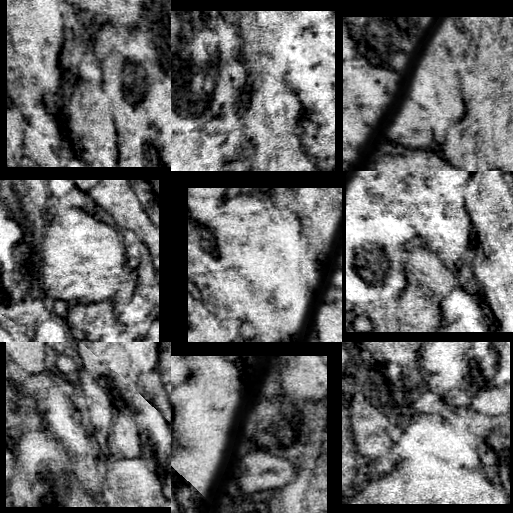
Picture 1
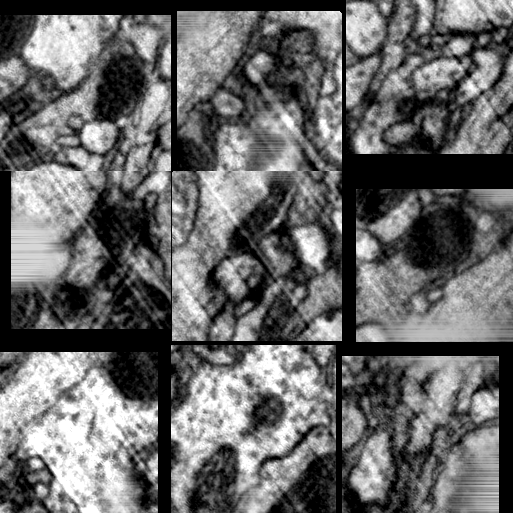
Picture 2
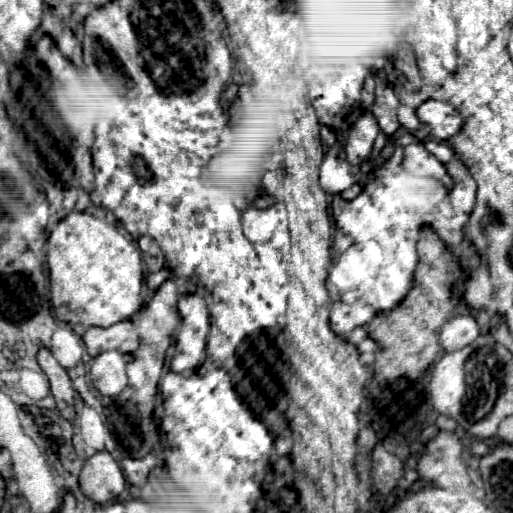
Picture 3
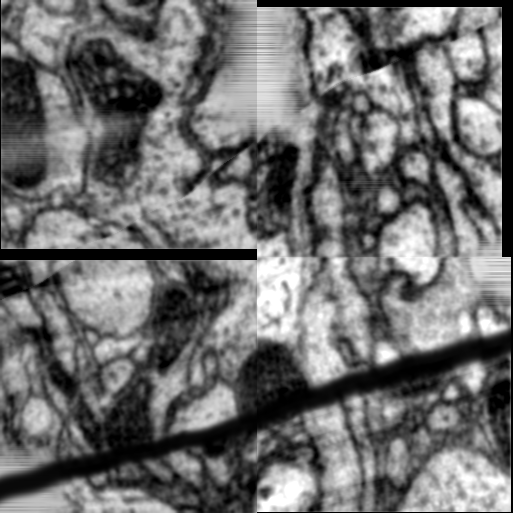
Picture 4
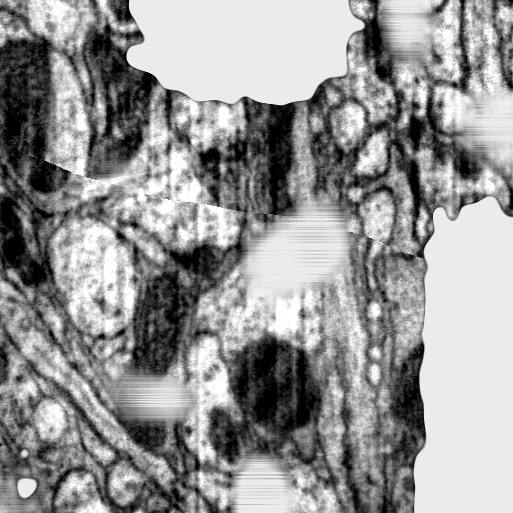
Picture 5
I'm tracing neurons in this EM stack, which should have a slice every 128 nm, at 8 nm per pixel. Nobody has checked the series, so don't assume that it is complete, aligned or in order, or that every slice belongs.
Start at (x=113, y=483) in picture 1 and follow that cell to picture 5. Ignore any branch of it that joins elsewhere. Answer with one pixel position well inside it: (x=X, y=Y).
(x=125, y=483)

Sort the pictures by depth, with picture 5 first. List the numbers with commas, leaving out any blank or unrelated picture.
5, 4, 2, 3, 1

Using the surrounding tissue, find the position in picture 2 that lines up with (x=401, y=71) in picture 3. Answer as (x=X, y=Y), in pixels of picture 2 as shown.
(x=355, y=98)

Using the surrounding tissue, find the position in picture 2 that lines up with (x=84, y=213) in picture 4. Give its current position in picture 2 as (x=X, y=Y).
(x=330, y=407)

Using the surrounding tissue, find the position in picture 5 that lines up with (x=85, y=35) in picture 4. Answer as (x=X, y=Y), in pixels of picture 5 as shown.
(x=90, y=21)

